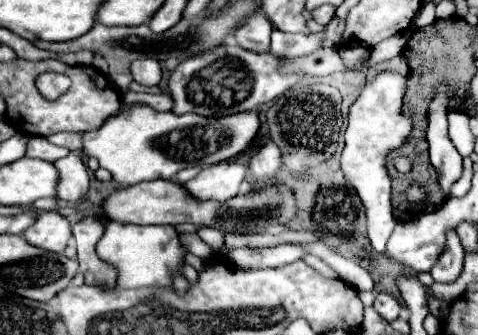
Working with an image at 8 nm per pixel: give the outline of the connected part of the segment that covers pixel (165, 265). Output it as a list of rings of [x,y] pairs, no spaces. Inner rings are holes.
[[[108,221],[102,239],[98,241],[98,255],[118,267],[120,287],[166,287],[172,285],[172,273],[180,271],[186,249],[178,241],[172,225],[134,225]]]

